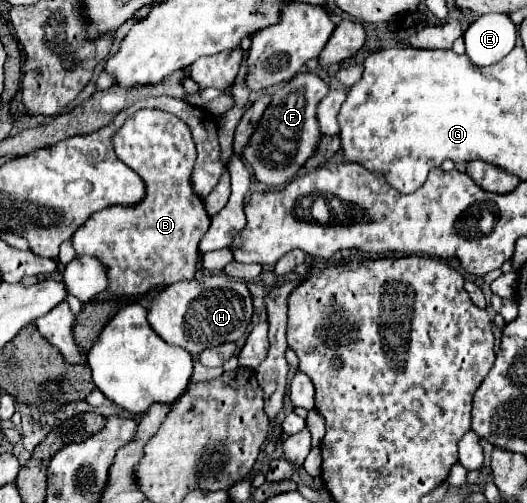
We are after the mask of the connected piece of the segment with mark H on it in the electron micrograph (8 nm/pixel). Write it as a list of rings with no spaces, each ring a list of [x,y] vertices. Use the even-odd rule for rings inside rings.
[[[206,276],[200,280],[184,280],[164,288],[148,308],[148,324],[152,330],[168,344],[182,346],[192,356],[206,348],[246,338],[254,312],[246,282],[226,276]]]

